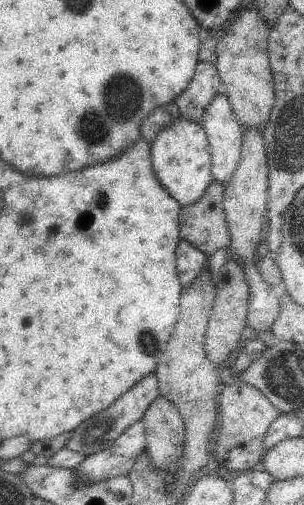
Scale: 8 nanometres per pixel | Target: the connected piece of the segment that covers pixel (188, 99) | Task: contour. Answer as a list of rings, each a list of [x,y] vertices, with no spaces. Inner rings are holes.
[[[199,61],[192,81],[176,98],[175,104],[179,107],[183,118],[201,125],[203,113],[223,90],[216,65]]]

